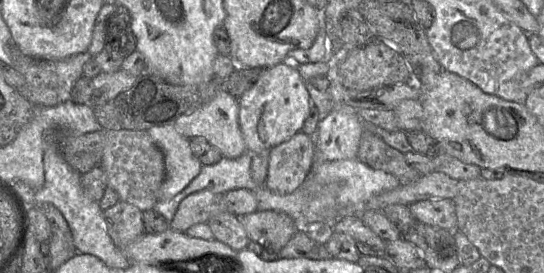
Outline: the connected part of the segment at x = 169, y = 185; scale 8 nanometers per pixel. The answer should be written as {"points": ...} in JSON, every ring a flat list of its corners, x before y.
{"points":[[173,125,151,127,147,132,164,156,165,177,158,192,158,202,167,203,200,173,202,164,193,154,189,139,178,133]]}

